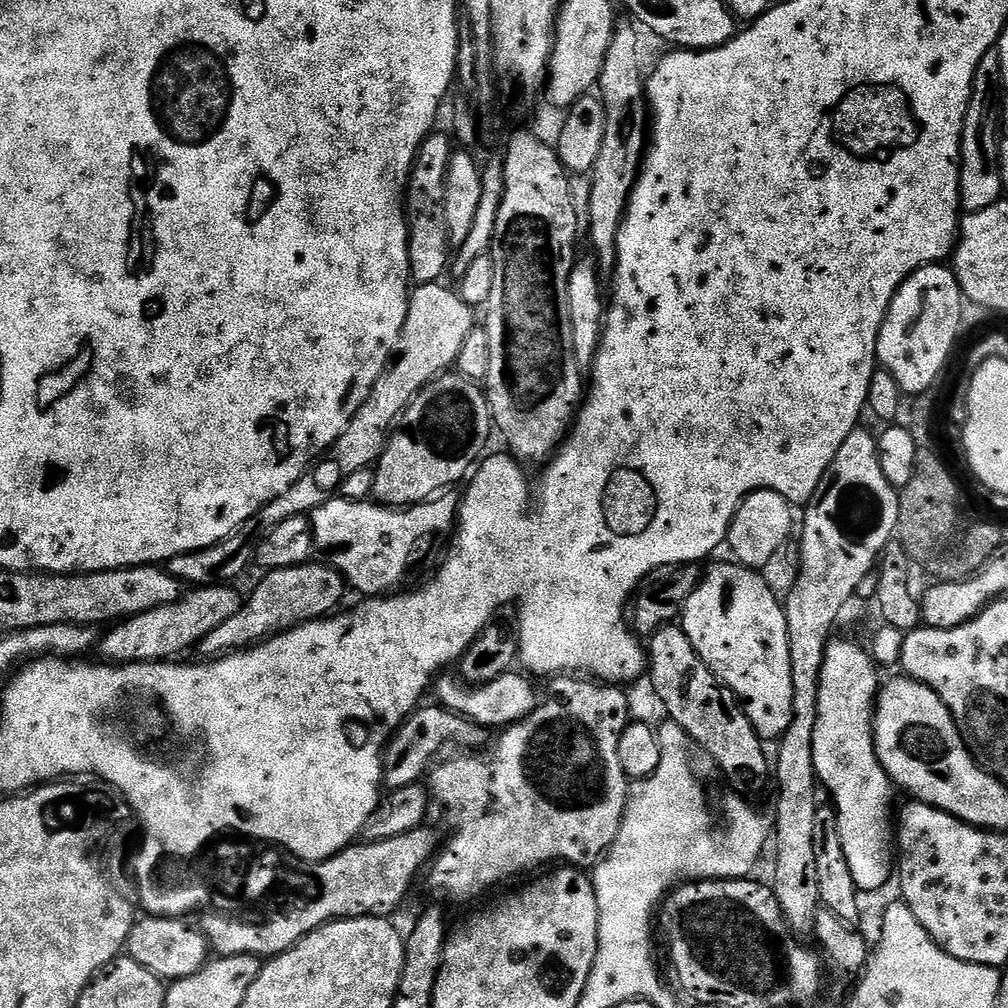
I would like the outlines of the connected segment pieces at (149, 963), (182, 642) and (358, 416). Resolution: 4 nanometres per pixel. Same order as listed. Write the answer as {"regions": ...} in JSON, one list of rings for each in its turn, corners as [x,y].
{"regions":[[[[152,914],[144,919],[148,920],[137,919],[133,923],[132,932],[128,935],[126,952],[146,970],[150,970],[165,982],[171,982],[194,974],[208,963],[210,945],[199,927],[191,928],[180,921],[183,919],[173,918],[168,914]]],[[[210,584],[207,586],[196,586],[191,590],[185,591],[184,597],[176,604],[170,606],[158,606],[154,610],[146,610],[146,614],[130,616],[128,619],[109,627],[108,633],[103,633],[102,639],[98,644],[98,652],[101,652],[103,659],[108,662],[150,664],[153,660],[163,660],[165,662],[175,661],[183,654],[187,648],[195,649],[210,630],[218,630],[222,622],[229,618],[234,618],[238,614],[242,603],[242,596],[235,592],[235,587],[228,584]]],[[[443,283],[418,284],[408,297],[408,321],[404,327],[404,339],[400,341],[398,355],[374,382],[366,402],[352,417],[351,424],[336,440],[336,464],[341,473],[357,472],[372,468],[388,445],[390,433],[410,402],[437,376],[455,365],[462,342],[474,327],[474,309],[460,297],[459,291],[443,288]]]]}

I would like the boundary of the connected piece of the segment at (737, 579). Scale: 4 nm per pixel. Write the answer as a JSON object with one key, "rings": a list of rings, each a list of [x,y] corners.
{"rings":[[[739,562],[716,564],[703,573],[694,594],[682,609],[682,627],[694,650],[706,662],[706,666],[740,701],[746,718],[754,726],[761,740],[779,741],[790,726],[794,710],[794,686],[790,678],[790,638],[788,623],[781,597],[772,593],[772,588],[763,580],[759,571],[745,568]]]}

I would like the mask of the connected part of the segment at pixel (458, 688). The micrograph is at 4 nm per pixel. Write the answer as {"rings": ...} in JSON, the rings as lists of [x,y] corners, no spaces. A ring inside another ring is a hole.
{"rings":[[[513,670],[494,678],[494,682],[475,686],[465,684],[455,675],[445,675],[435,681],[434,693],[436,692],[437,698],[440,699],[437,701],[449,712],[457,712],[459,716],[465,716],[467,720],[472,720],[489,730],[503,730],[528,717],[538,703],[535,686],[527,680],[527,675],[519,676],[518,672]]]}

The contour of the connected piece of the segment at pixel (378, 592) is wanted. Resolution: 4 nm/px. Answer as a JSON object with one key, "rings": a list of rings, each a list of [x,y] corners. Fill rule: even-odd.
{"rings":[[[440,494],[435,498],[423,503],[423,504],[414,504],[407,508],[390,508],[386,504],[382,504],[379,502],[373,502],[371,499],[366,500],[345,500],[343,498],[335,498],[336,500],[332,500],[332,498],[325,499],[324,504],[322,506],[318,506],[313,510],[310,514],[310,519],[312,521],[312,533],[316,535],[316,547],[322,553],[325,552],[328,557],[326,557],[327,563],[331,565],[331,567],[335,568],[337,572],[340,573],[341,576],[344,577],[347,587],[349,589],[352,588],[356,592],[361,592],[359,595],[364,598],[371,598],[374,596],[387,596],[389,594],[395,593],[397,589],[401,587],[400,584],[404,579],[407,578],[408,575],[411,574],[412,571],[415,570],[416,567],[419,566],[420,563],[423,562],[424,559],[427,558],[428,555],[431,554],[432,551],[435,550],[436,547],[439,546],[440,543],[447,541],[449,537],[453,535],[454,529],[456,527],[456,517],[460,510],[460,500],[457,497],[448,496],[452,494]]]}

